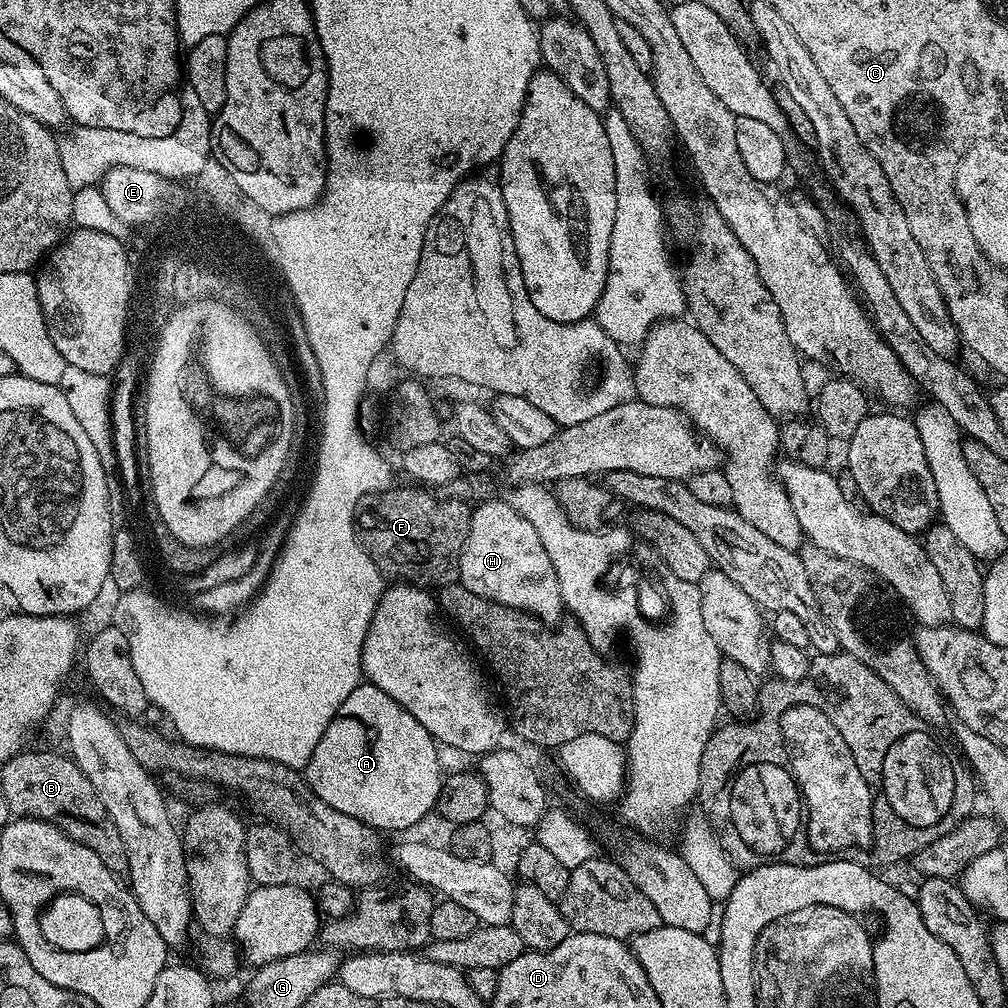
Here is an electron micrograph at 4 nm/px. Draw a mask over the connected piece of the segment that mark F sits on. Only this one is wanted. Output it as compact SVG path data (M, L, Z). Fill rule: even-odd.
M393 486L361 498L356 510L356 538L381 576L439 590L460 579L460 555L470 534L472 508L467 500L445 498L423 486L411 487Z

